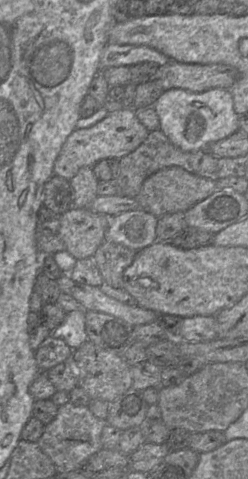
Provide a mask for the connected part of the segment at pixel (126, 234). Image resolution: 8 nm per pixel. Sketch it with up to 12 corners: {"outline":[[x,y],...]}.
{"outline":[[142,209],[110,216],[105,240],[140,251],[158,217]]}

